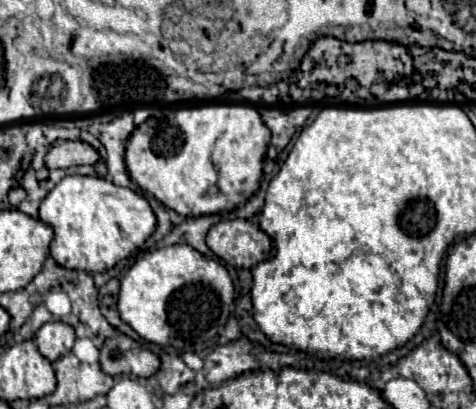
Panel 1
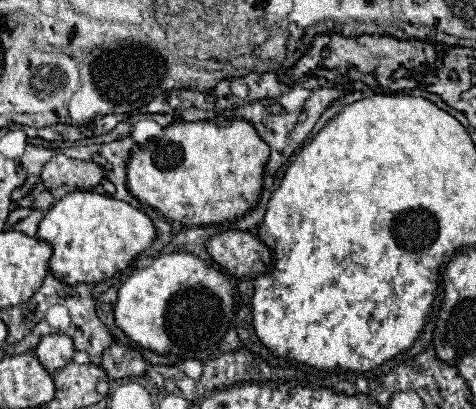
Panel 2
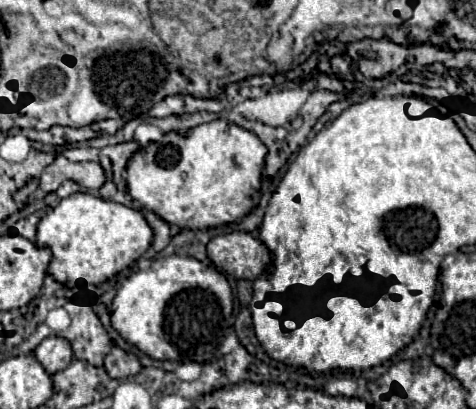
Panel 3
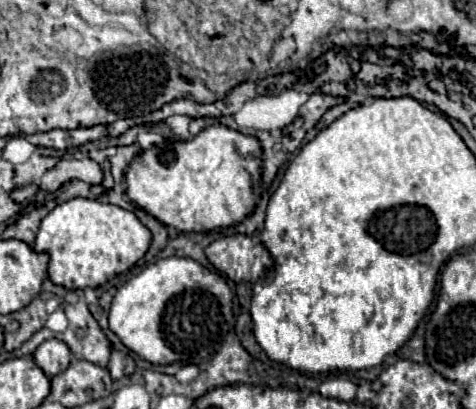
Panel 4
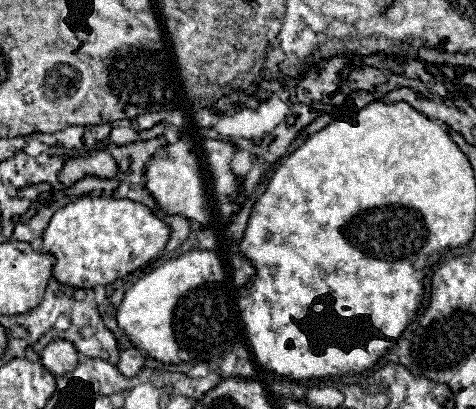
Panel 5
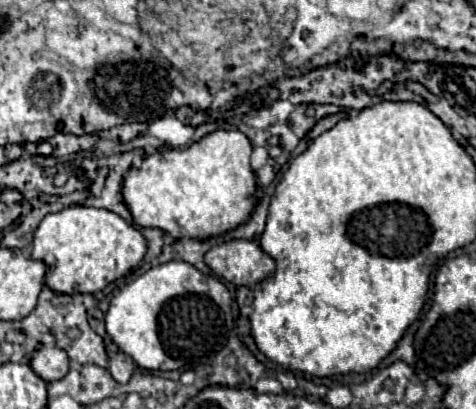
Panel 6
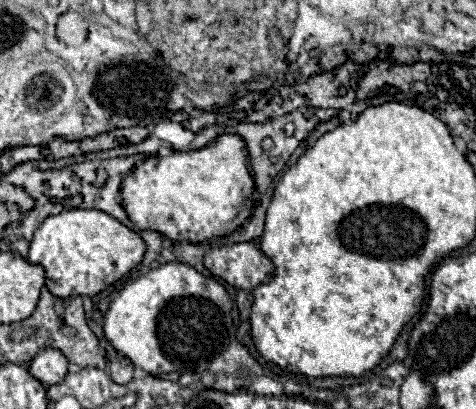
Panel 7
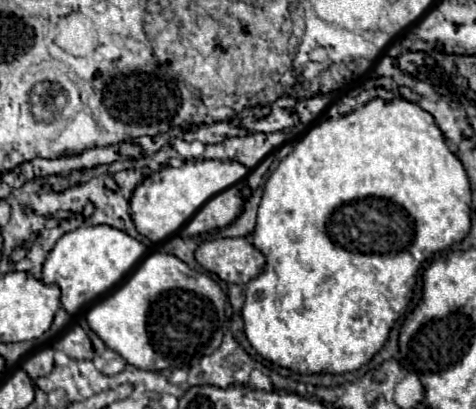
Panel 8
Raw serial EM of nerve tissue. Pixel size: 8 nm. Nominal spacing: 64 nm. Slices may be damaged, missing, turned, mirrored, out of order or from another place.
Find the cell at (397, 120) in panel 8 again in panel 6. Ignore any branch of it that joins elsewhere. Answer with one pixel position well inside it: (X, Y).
(361, 218)

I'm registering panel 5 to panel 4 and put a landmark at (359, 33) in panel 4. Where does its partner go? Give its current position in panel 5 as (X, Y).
(349, 37)

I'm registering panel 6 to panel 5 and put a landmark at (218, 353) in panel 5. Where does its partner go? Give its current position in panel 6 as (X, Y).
(204, 358)

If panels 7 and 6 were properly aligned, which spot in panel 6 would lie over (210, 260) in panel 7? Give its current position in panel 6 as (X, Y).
(210, 260)

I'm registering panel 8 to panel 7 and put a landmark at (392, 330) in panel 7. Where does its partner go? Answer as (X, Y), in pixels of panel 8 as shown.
(387, 325)

